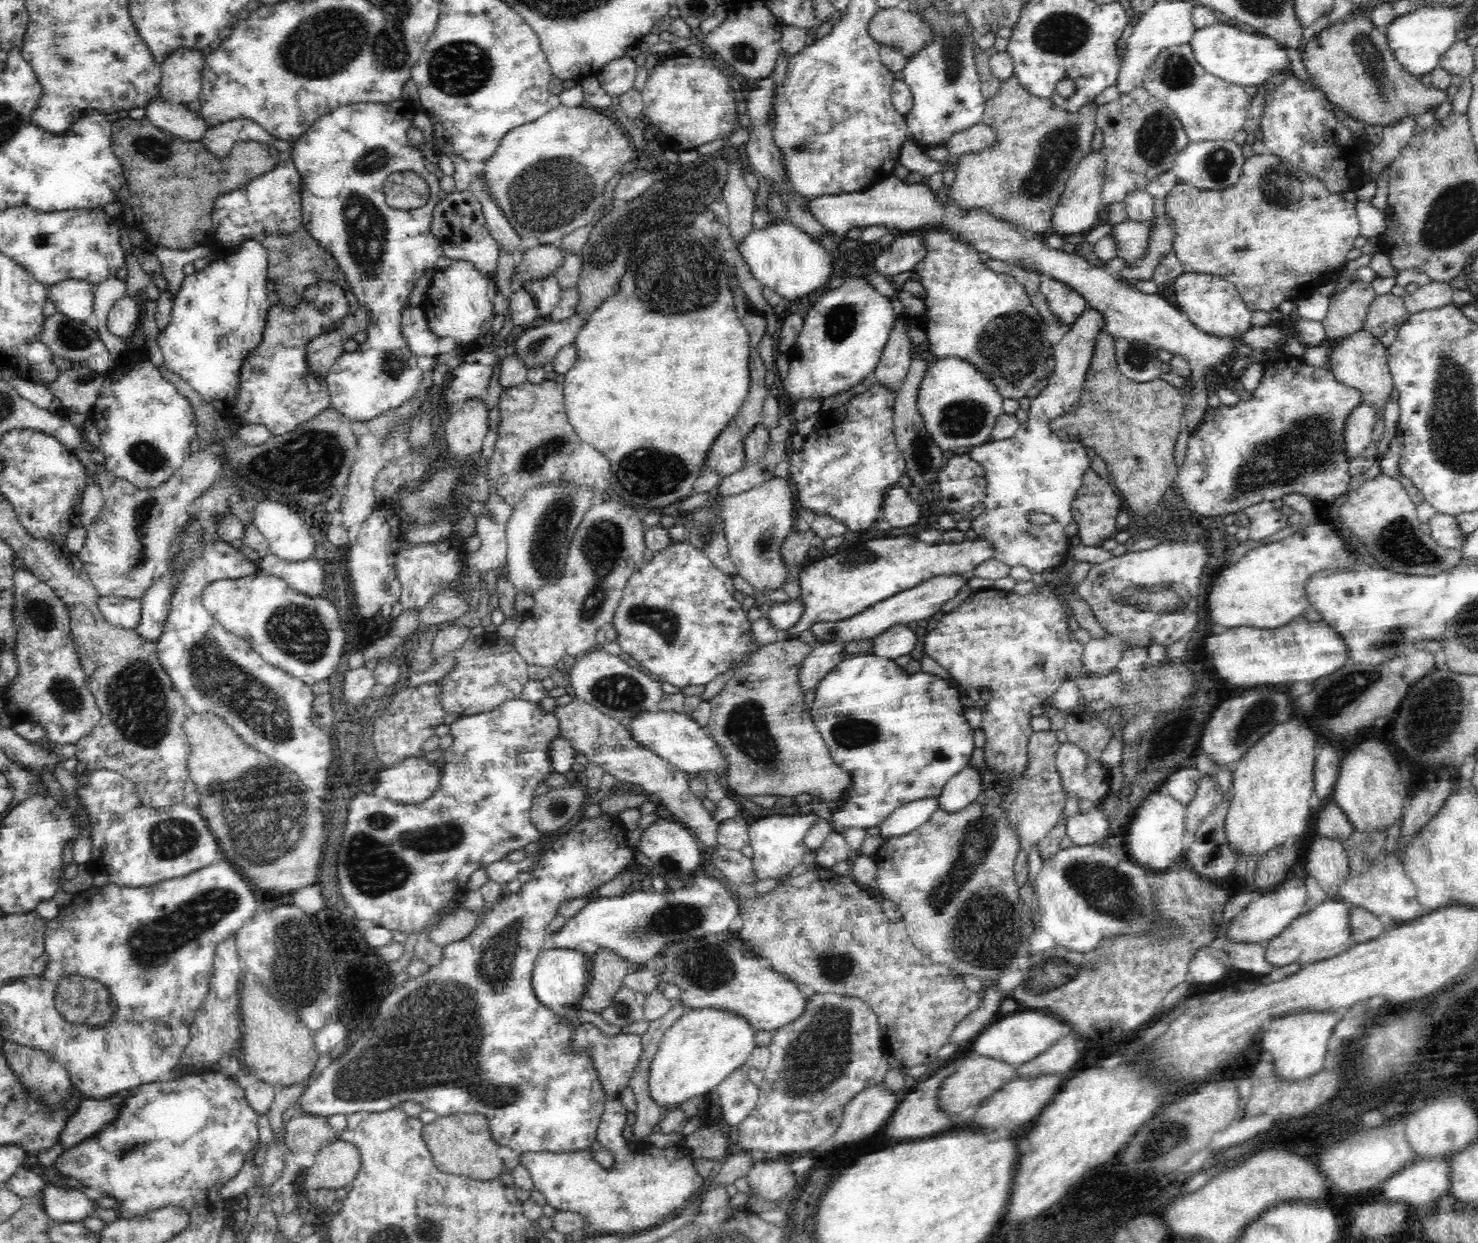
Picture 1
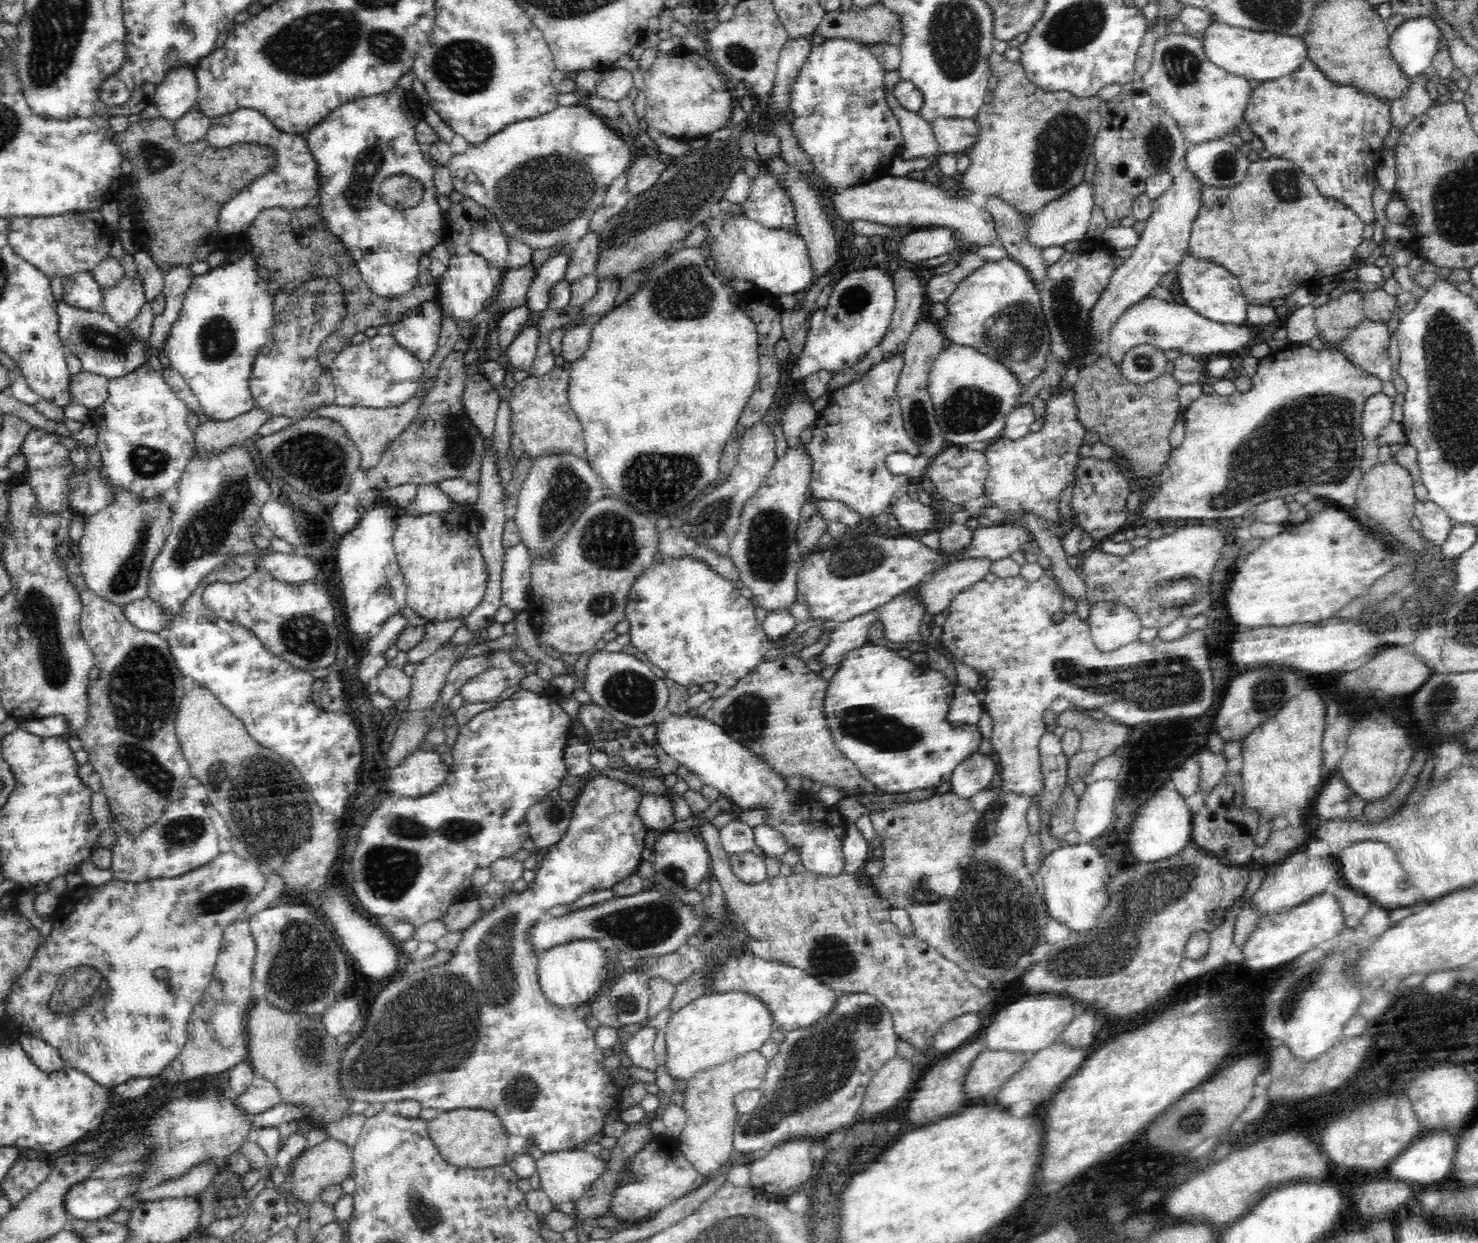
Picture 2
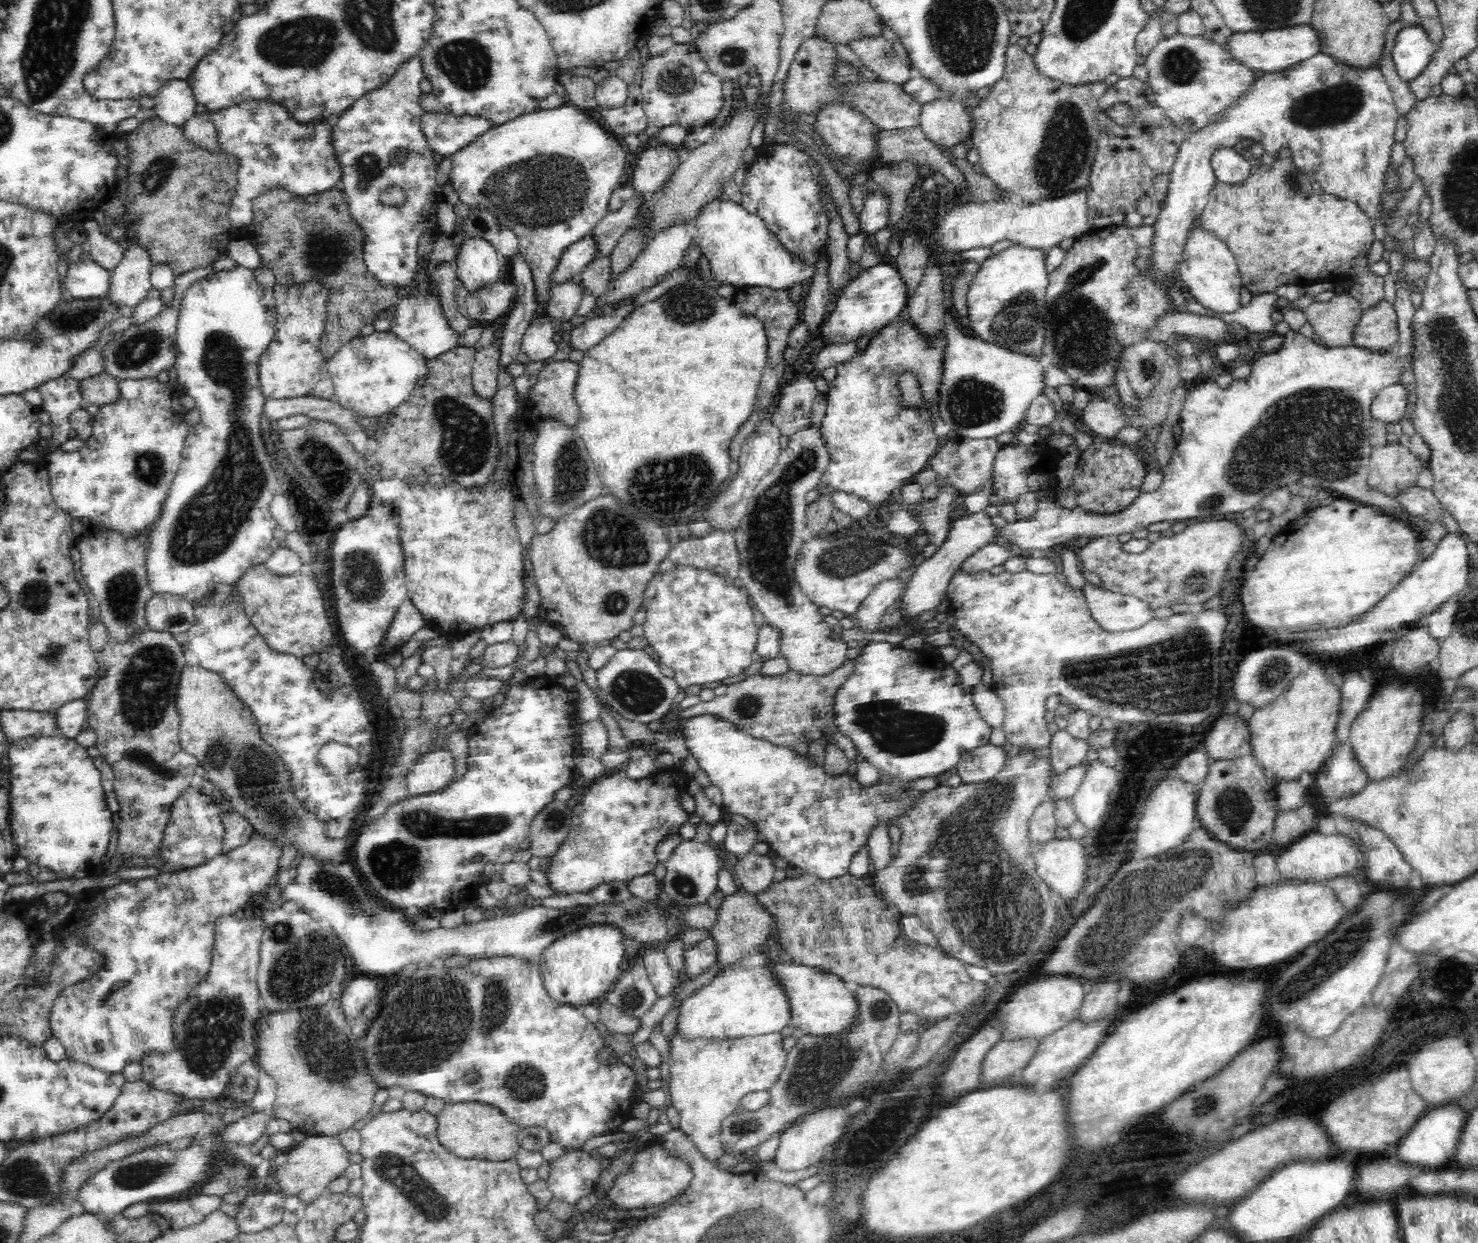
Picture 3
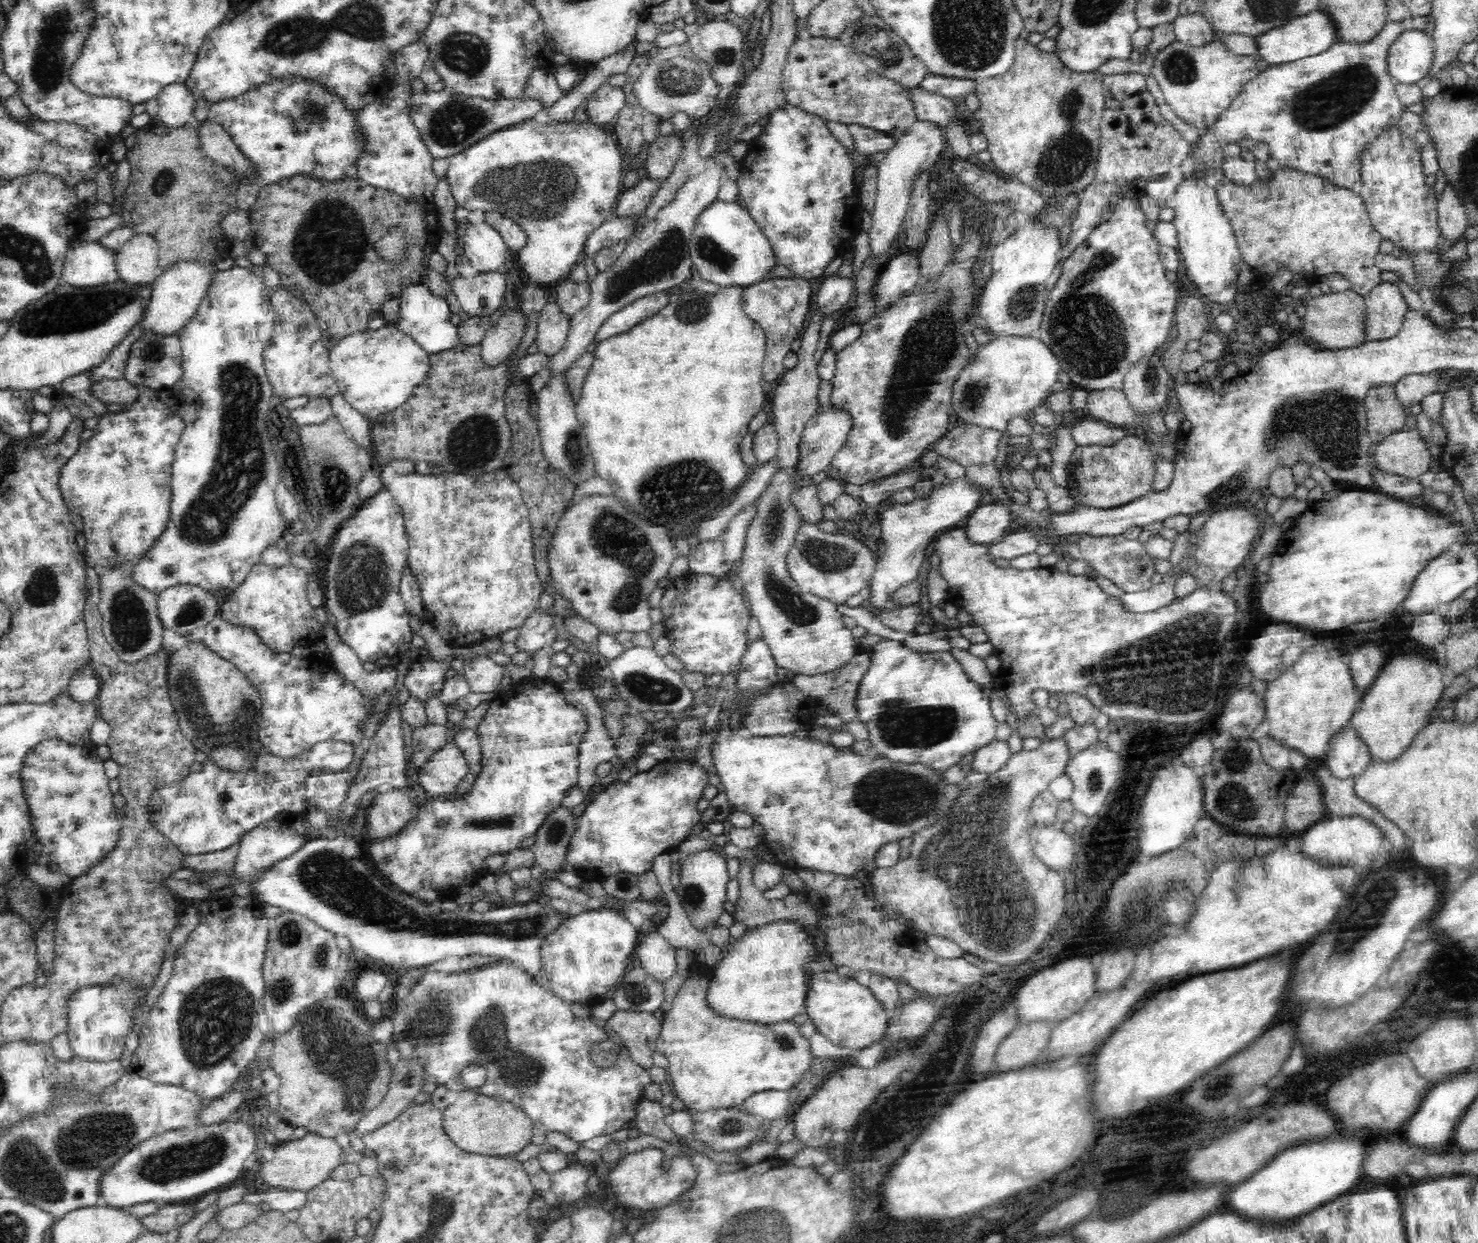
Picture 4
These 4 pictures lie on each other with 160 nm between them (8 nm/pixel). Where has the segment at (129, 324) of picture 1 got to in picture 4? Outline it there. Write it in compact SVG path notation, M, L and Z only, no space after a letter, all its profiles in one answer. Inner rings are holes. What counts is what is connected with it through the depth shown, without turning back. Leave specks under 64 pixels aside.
M134 234L116 254L118 278L129 284L147 284L156 278L159 244L149 234Z

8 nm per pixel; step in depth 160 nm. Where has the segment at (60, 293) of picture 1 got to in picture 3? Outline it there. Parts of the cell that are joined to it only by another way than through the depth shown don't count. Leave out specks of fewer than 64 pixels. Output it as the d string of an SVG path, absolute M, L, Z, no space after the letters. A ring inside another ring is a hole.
M86 250L75 263L69 264L64 283L70 297L98 297L107 294L110 288L110 279L109 269L102 268L100 264L94 262Z

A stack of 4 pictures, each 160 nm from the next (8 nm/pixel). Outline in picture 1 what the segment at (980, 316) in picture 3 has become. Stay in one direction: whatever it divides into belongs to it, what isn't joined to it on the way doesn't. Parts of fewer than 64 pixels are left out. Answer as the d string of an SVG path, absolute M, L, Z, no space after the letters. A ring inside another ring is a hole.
M946 231L919 232L926 249L925 257L916 264L913 272L920 276L924 288L922 299L926 312L923 320L917 323L926 334L929 351L935 360L939 357L958 356L972 361L977 368L986 373L997 386L1001 396L1020 400L1026 392L1046 376L1046 360L1052 355L1051 345L1046 339L1047 324L1023 284L1012 273L996 273L981 263L978 251L968 243L954 239Z

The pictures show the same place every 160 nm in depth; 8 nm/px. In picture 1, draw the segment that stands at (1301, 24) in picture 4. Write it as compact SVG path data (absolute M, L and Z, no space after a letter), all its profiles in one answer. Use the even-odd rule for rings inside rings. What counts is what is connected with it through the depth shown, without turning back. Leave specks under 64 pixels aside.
M1223 20L1211 26L1200 28L1192 36L1189 44L1193 46L1194 58L1206 72L1229 81L1230 84L1245 86L1259 86L1276 76L1280 70L1286 70L1288 56L1278 44L1270 38L1262 38L1256 34L1242 32Z

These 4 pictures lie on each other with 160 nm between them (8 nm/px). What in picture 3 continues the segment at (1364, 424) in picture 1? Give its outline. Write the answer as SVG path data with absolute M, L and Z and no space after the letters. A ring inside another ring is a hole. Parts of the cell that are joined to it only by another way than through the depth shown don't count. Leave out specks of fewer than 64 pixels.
M1400 383L1384 388L1370 408L1371 418L1386 423L1399 422L1406 417L1406 410L1411 409L1412 396L1413 391Z

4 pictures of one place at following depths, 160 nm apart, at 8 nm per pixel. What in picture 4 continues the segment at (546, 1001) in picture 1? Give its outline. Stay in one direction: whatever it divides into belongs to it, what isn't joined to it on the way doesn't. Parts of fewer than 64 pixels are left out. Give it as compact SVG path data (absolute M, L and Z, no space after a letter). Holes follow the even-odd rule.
M601 907L570 916L542 940L540 985L570 1004L587 1005L606 996L622 980L638 934L616 907Z

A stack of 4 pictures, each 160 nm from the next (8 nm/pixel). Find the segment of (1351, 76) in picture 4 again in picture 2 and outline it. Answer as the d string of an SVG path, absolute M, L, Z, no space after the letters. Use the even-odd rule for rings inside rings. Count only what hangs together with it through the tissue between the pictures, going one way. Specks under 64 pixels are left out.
M1307 58L1300 65L1298 70L1286 76L1278 77L1274 80L1265 80L1264 82L1260 81L1257 88L1252 90L1252 96L1250 96L1246 108L1243 110L1241 120L1248 122L1253 133L1262 140L1266 155L1291 160L1293 166L1296 166L1316 184L1320 194L1339 200L1340 203L1345 204L1351 211L1357 213L1366 224L1370 224L1375 221L1370 190L1374 190L1374 188L1378 186L1378 180L1376 180L1376 166L1378 166L1378 160L1380 160L1380 154L1382 154L1382 142L1384 142L1384 138L1388 136L1388 131L1392 126L1391 106L1392 101L1384 99L1384 97L1380 97L1380 95L1376 95L1376 93L1372 93L1372 91L1368 91L1368 89L1356 87L1356 85L1336 83L1336 81L1330 80L1321 69L1317 68L1317 65L1314 64L1312 60ZM1186 160L1183 168L1173 178L1170 188L1153 200L1152 214L1146 219L1146 227L1139 236L1134 252L1113 272L1108 286L1101 292L1101 298L1092 308L1093 336L1108 334L1112 326L1122 316L1124 310L1136 305L1144 297L1150 297L1150 291L1158 286L1160 278L1176 269L1188 253L1191 228L1201 209L1201 178L1188 167Z

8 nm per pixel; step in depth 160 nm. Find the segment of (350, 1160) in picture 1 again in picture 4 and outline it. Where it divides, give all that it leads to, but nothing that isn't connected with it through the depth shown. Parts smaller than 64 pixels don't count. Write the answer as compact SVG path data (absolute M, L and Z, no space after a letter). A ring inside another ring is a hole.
M308 1133L302 1139L295 1139L276 1148L276 1156L272 1162L262 1162L262 1178L270 1186L284 1190L303 1190L308 1192L318 1183L328 1178L337 1166L340 1166L345 1156L342 1156L342 1145L336 1138L322 1137Z

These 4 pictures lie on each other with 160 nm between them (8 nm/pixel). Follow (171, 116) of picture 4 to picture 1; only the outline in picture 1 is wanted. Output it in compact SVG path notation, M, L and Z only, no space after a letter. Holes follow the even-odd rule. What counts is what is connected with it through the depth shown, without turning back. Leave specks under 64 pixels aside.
M182 48L170 54L161 67L160 97L181 105L194 102L200 94L206 51Z

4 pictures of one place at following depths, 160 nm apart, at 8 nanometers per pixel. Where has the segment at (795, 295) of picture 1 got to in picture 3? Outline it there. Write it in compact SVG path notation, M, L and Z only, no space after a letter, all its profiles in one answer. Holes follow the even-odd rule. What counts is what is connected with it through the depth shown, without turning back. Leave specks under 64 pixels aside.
M727 197L705 205L688 226L691 237L710 262L713 278L724 284L731 284L736 288L764 286L789 289L798 282L808 280L816 271L813 264L807 264L803 258L786 250L759 216Z

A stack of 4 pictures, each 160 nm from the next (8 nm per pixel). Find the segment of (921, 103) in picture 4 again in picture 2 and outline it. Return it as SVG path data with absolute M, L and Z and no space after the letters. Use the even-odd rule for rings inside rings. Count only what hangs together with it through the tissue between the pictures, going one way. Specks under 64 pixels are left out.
M936 118L930 126L942 153L960 156L978 140L979 126L972 118Z

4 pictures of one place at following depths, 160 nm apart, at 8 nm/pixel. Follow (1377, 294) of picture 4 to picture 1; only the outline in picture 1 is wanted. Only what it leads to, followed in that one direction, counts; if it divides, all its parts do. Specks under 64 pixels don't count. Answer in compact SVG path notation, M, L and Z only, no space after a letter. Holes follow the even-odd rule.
M1362 328L1358 332L1351 333L1349 337L1338 341L1338 344L1330 349L1328 358L1330 368L1333 368L1334 377L1337 378L1338 382L1363 390L1365 394L1362 395L1362 403L1370 405L1376 411L1376 415L1385 408L1393 390L1389 363L1384 352L1387 352L1387 349L1382 346L1378 336L1369 332L1368 329Z

